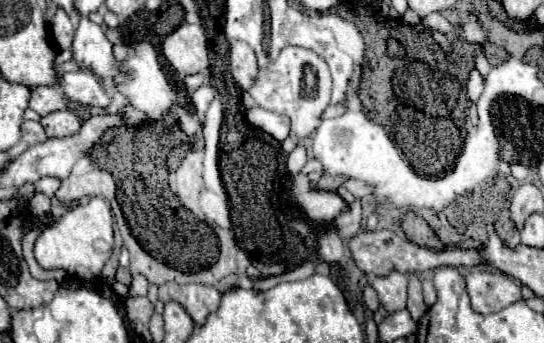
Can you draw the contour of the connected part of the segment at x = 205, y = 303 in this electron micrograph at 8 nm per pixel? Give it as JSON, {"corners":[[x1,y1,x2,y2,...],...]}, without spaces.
{"corners":[[165,282,159,286,159,300,177,300,185,306,195,324,203,324,211,312,219,308,221,292,207,284,175,284]]}

